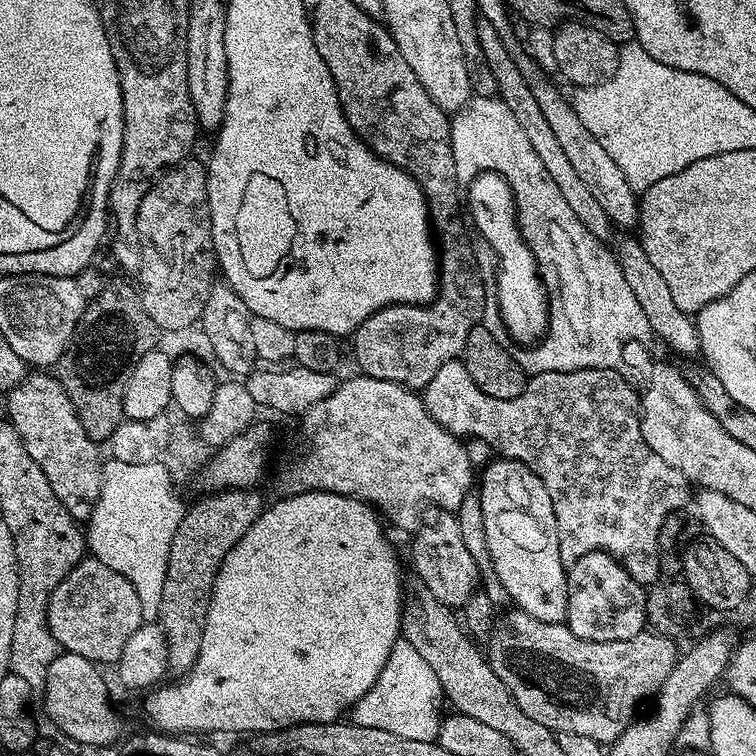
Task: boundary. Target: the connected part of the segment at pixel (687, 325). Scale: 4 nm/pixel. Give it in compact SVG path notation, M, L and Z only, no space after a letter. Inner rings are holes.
M639 239L624 240L620 245L615 245L614 251L619 259L622 274L626 274L626 283L630 285L634 298L638 298L638 306L642 306L650 322L653 337L657 341L665 340L680 356L699 357L700 339L695 319L689 313L678 310L666 281L662 279L662 274L658 274L650 258L646 258L646 250L640 245Z

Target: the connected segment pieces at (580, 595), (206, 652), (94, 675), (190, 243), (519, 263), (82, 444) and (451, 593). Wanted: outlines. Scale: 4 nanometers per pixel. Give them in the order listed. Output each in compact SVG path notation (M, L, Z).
M591 552L574 566L568 573L568 618L567 626L578 638L586 638L590 642L618 642L626 638L634 638L646 628L646 588L639 584L624 568L620 561L614 559L611 552Z
M307 492L306 494L298 494L297 496L276 498L273 504L271 501L265 507L264 513L250 526L250 530L246 530L246 534L242 534L242 538L238 538L238 542L230 550L230 554L226 554L226 558L222 558L222 566L214 578L214 590L212 591L210 606L206 614L206 626L202 634L202 650L198 650L198 658L194 666L183 678L177 679L180 680L177 684L165 683L163 686L157 687L149 695L153 696L149 698L144 712L148 715L149 722L156 727L153 729L159 730L164 734L196 734L192 732L256 732L255 734L263 734L292 728L295 724L330 724L334 720L341 719L345 715L343 712L351 713L355 709L357 702L374 686L378 674L382 674L382 666L386 666L386 658L390 658L390 650L402 636L400 618L404 614L406 588L400 585L400 560L396 557L396 552L392 549L391 542L384 537L384 528L380 525L380 520L382 521L381 513L373 508L372 505L367 504L365 500L359 500L353 496L334 494L333 492Z
M66 651L57 654L54 662L50 662L50 670L46 670L46 682L42 689L43 715L80 746L115 744L125 735L124 724L115 706L108 701L108 684L100 672L103 671L92 661L82 658L82 654Z
M189 158L165 172L142 198L136 225L142 242L138 295L146 314L150 314L161 333L180 332L195 325L204 313L218 272L212 248L207 167Z
M481 172L467 185L466 212L476 223L480 236L492 247L500 273L496 276L494 304L500 307L498 318L506 326L509 341L516 346L531 346L548 331L548 294L536 266L535 254L520 233L516 221L516 200L510 186L496 172Z
M36 370L25 375L18 387L7 393L7 419L26 446L26 454L38 462L50 490L66 506L66 510L78 522L87 521L91 516L102 490L104 460L100 456L101 445L88 437L78 422L78 414L62 390L59 379L44 370Z
M441 511L429 524L419 525L420 533L416 536L416 572L419 583L438 598L446 607L460 610L474 593L478 573L474 559L462 542L461 531L455 515Z

